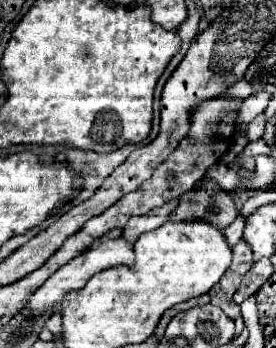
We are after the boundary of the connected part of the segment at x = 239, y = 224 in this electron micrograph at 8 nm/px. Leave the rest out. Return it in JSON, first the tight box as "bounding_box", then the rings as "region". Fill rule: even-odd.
{"bounding_box":[225,214,245,246],"region":[[[237,214],[237,218],[225,228],[225,238],[227,238],[229,246],[237,244],[237,240],[243,236],[243,230],[245,230],[245,218],[241,214]]]}

